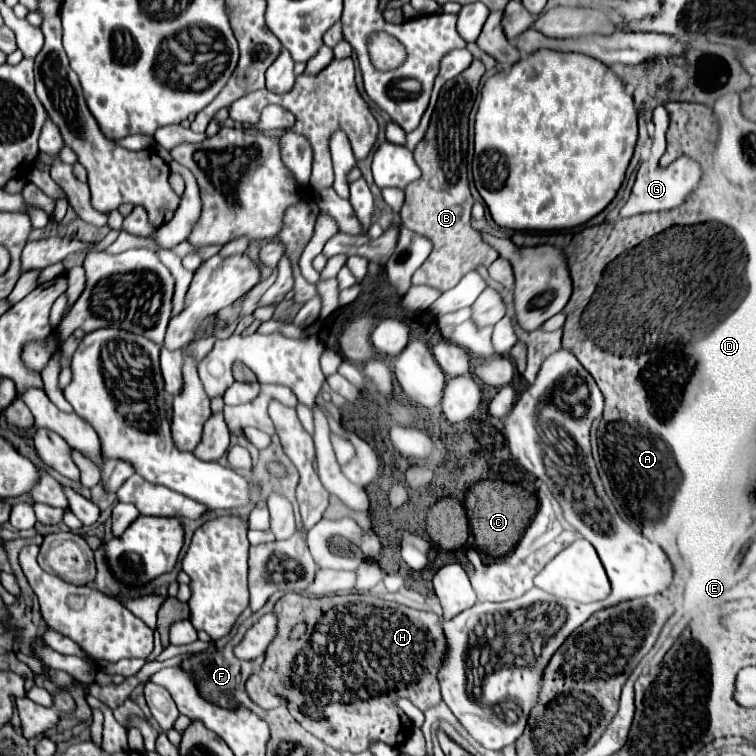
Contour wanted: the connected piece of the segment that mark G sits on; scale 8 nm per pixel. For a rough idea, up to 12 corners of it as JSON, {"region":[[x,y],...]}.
{"region":[[654,108],[652,154],[636,172],[620,216],[670,210],[694,190],[660,168],[668,114]]}

